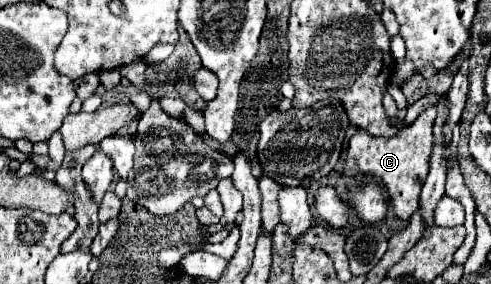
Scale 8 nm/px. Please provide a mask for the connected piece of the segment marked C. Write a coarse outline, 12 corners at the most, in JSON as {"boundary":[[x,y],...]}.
{"boundary":[[436,107],[394,137],[358,129],[346,175],[384,185],[408,221],[430,169]]}

